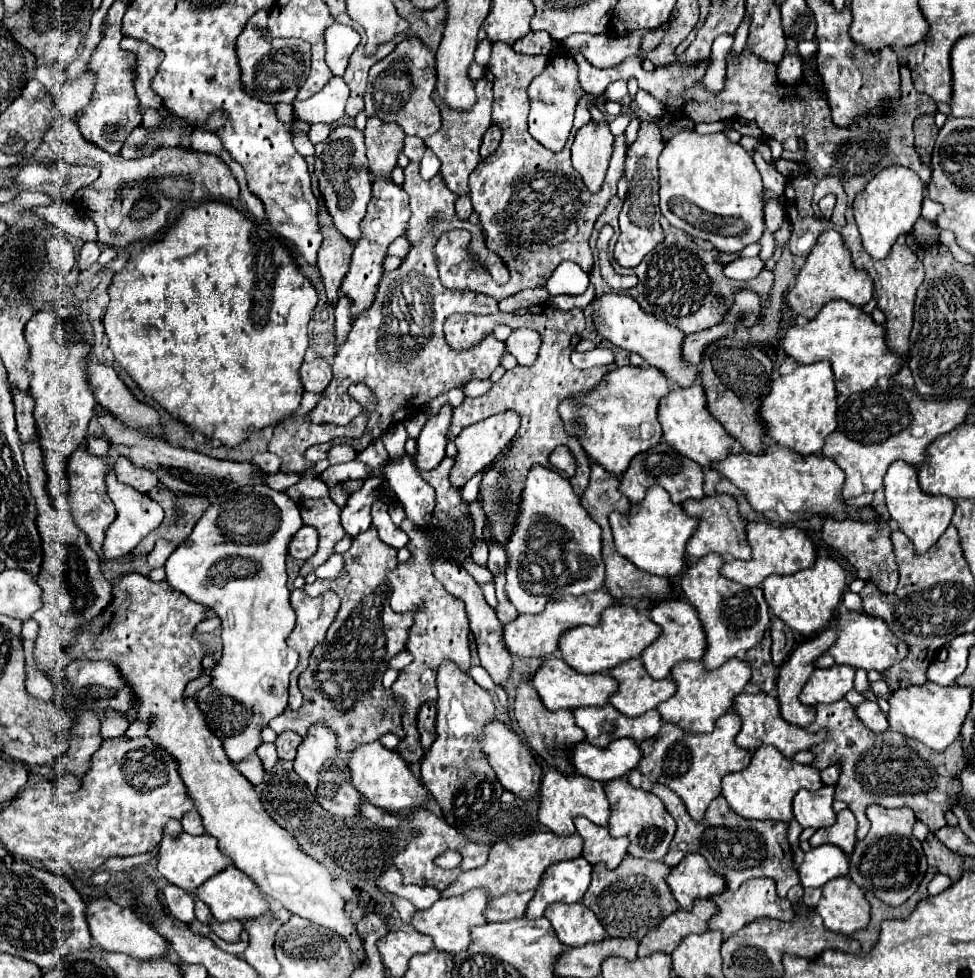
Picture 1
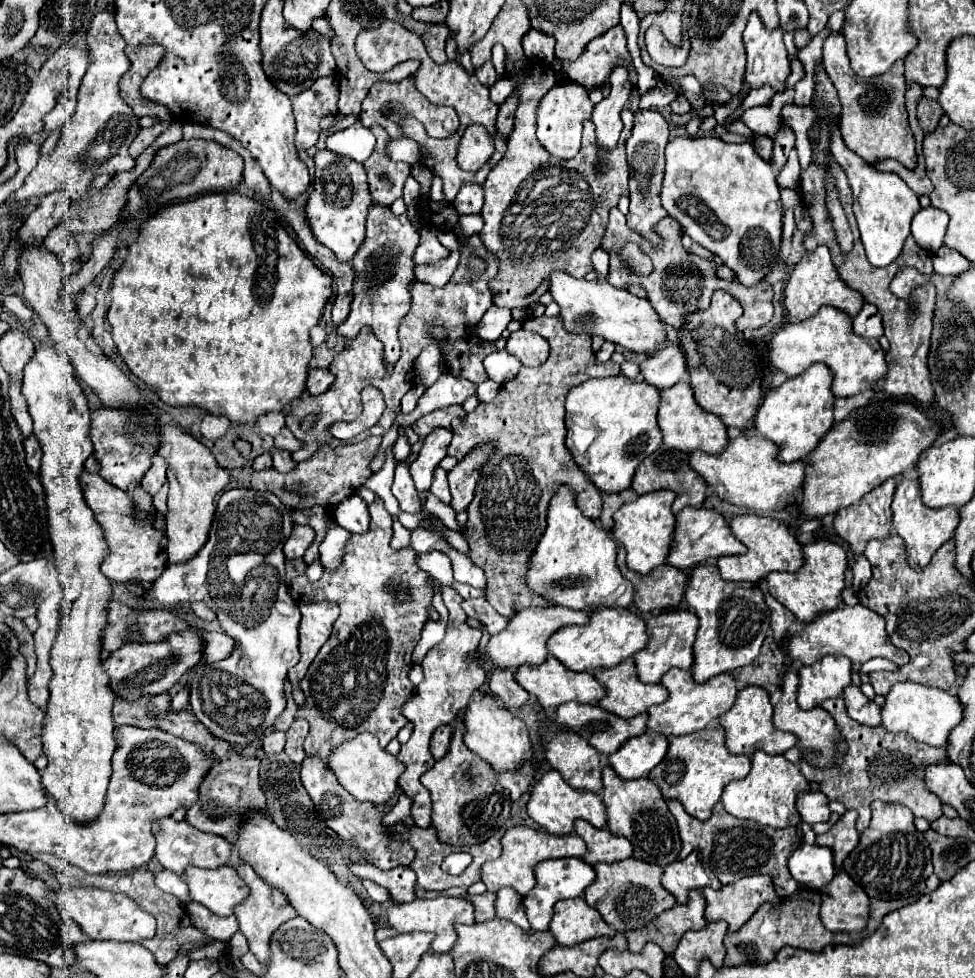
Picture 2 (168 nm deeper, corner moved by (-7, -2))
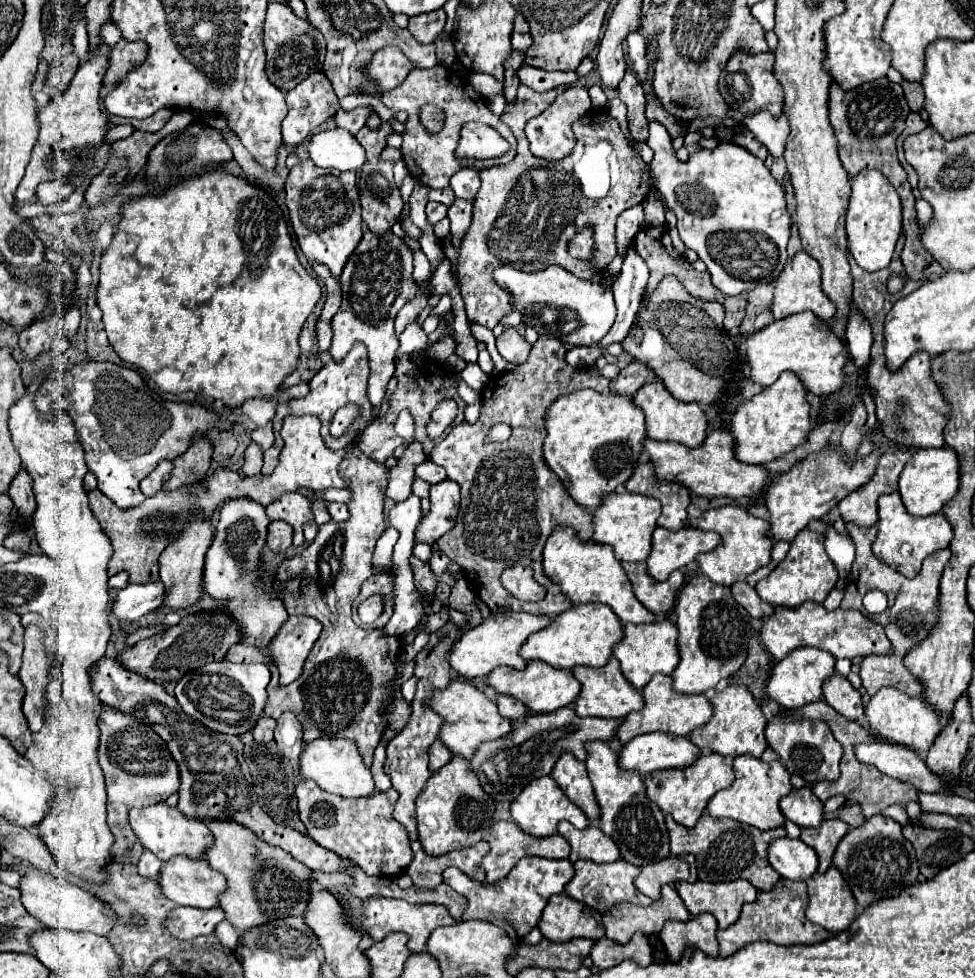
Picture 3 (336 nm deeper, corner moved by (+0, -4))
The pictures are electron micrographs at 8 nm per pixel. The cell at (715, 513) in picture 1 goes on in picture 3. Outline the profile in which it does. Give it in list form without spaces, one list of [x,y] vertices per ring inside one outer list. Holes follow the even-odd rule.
[[[656,527],[652,535],[652,551],[646,561],[646,571],[656,581],[664,581],[672,571],[692,563],[698,553],[712,551],[718,545],[720,535],[712,531],[700,531],[692,527],[666,531],[664,527]]]

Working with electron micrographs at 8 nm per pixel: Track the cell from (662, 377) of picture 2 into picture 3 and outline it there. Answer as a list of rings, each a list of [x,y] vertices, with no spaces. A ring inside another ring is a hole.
[[[632,361],[628,367],[624,367],[620,371],[620,375],[616,379],[610,381],[610,393],[632,397],[644,383],[654,381],[654,379],[656,379],[656,375],[646,365]]]

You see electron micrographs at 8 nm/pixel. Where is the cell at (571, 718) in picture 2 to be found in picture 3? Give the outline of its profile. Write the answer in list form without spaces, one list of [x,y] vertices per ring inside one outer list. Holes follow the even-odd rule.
[[[562,707],[546,715],[530,715],[524,725],[514,727],[504,739],[482,743],[476,755],[470,759],[470,767],[480,779],[480,785],[494,801],[514,801],[516,795],[532,781],[542,775],[550,775],[556,759],[570,751],[576,759],[586,759],[584,743],[588,741],[612,741],[616,727],[622,719],[600,719],[600,717],[578,717],[572,707]]]

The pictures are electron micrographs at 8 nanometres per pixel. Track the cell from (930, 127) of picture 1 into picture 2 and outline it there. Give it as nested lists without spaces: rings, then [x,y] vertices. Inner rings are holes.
[[[923,97],[917,105],[917,119],[919,119],[919,125],[925,133],[933,133],[939,125],[939,119],[943,115],[943,109],[937,101],[931,101],[927,97]]]

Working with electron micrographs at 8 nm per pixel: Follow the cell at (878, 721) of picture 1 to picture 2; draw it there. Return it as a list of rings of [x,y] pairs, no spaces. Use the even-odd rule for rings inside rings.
[[[849,685],[843,693],[845,703],[847,703],[847,711],[851,715],[851,719],[859,721],[861,725],[869,725],[869,727],[877,727],[881,725],[881,709],[875,701],[869,701],[859,687]]]

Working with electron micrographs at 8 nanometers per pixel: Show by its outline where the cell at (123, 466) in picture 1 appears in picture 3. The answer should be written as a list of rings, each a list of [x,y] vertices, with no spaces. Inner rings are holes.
[[[160,461],[158,467],[156,467],[148,477],[144,477],[144,481],[140,483],[142,493],[144,493],[146,497],[156,495],[156,493],[162,489],[162,485],[168,481],[170,471],[172,471],[172,461]]]

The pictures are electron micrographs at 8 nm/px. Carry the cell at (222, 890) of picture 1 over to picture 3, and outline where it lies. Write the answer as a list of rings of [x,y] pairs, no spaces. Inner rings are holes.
[[[176,855],[176,859],[168,859],[164,867],[160,869],[158,885],[164,897],[174,901],[174,905],[188,905],[188,907],[200,907],[210,909],[218,905],[218,895],[226,889],[226,879],[222,873],[214,871],[206,859],[188,859],[184,855]]]

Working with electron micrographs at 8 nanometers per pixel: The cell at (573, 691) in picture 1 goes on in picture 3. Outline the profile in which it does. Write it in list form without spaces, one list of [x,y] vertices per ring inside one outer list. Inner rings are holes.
[[[528,661],[526,669],[522,671],[516,671],[510,667],[496,667],[486,675],[486,683],[492,685],[498,695],[510,695],[522,701],[532,713],[552,713],[560,707],[572,705],[580,693],[580,683],[574,679],[570,671],[554,669],[552,665],[542,661]]]

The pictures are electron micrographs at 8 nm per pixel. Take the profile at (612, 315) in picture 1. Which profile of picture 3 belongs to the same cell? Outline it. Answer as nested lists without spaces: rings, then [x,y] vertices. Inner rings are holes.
[[[560,265],[546,267],[538,273],[522,273],[512,267],[498,267],[494,271],[496,283],[512,297],[512,309],[522,313],[522,323],[536,329],[538,335],[560,339],[566,345],[596,345],[612,327],[616,319],[616,305],[612,291],[600,283],[578,279]]]

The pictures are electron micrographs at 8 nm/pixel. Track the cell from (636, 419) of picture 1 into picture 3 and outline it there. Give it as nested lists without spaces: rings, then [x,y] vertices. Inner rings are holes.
[[[592,389],[574,391],[570,395],[560,395],[546,411],[544,419],[546,439],[542,447],[542,455],[546,465],[560,477],[568,495],[588,511],[594,511],[600,505],[604,493],[612,493],[620,483],[626,483],[636,467],[636,461],[642,453],[642,441],[646,437],[644,413],[632,403],[630,397],[614,395],[614,393],[596,393]]]

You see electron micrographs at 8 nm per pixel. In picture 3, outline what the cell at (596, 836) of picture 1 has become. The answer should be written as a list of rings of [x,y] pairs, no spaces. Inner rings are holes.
[[[560,821],[558,833],[572,847],[570,857],[568,857],[572,863],[578,859],[590,859],[596,863],[620,859],[620,851],[616,847],[616,843],[610,837],[606,837],[598,827],[586,827],[586,829],[578,831],[568,821]]]

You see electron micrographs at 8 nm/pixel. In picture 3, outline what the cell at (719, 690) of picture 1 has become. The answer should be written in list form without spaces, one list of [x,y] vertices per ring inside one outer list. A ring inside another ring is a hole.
[[[656,673],[648,685],[642,689],[644,697],[644,707],[642,711],[628,713],[624,717],[624,723],[616,729],[616,737],[620,743],[626,743],[628,739],[634,739],[636,735],[652,733],[652,731],[662,731],[670,735],[688,735],[692,729],[700,727],[702,723],[708,723],[712,717],[712,707],[706,695],[680,695],[672,689],[672,679],[670,675],[660,675]]]

